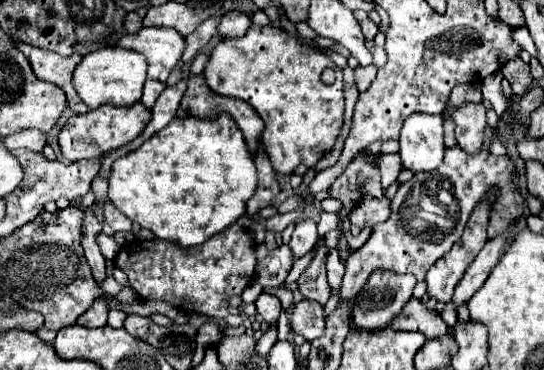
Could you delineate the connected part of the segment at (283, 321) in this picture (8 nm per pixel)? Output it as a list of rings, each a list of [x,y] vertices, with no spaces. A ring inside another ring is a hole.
[[[282,310],[278,319],[278,334],[279,341],[286,341],[289,335],[289,316],[288,311]]]

